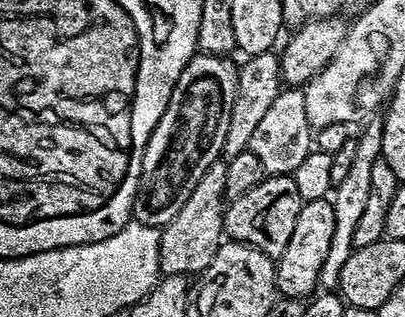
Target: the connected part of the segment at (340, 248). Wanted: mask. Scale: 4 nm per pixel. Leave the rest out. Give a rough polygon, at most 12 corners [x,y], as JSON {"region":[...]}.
{"region":[[365,123],[352,164],[332,190],[336,232],[318,284],[337,287],[355,250],[372,164],[382,156],[382,123]]}

